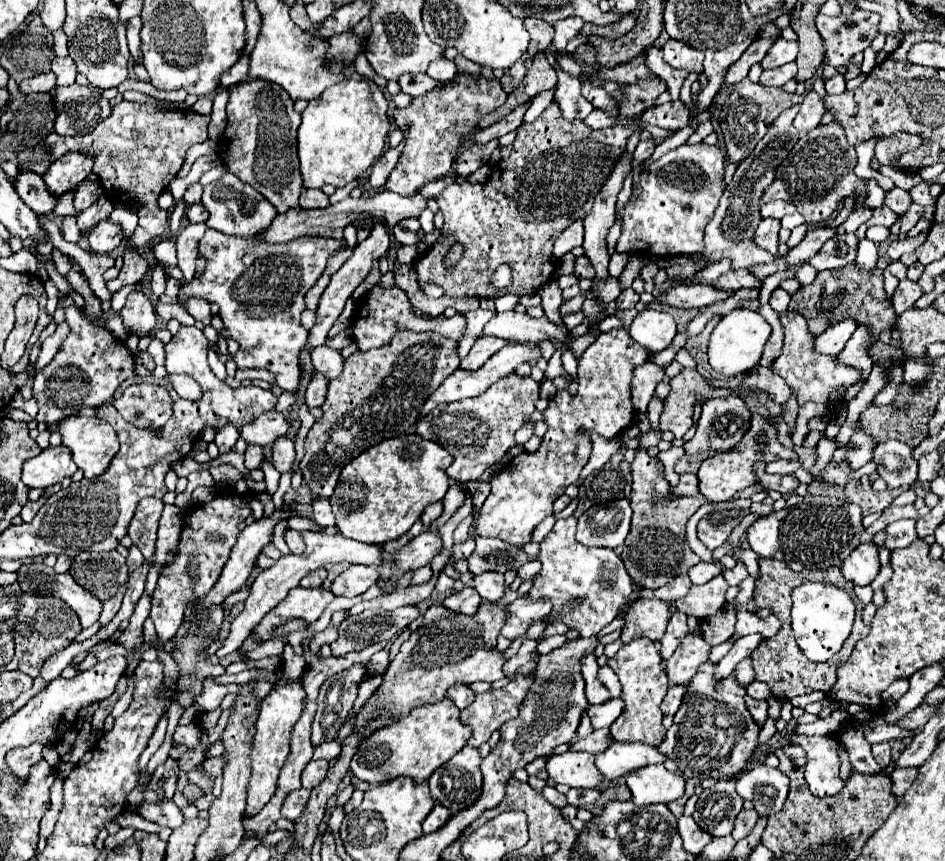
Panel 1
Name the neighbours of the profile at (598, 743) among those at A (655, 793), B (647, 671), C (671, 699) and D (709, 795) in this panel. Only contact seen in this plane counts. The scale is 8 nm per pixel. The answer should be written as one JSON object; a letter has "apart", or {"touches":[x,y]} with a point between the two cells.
{"A":"apart","B":{"touches":[611,735]},"C":"apart","D":"apart"}

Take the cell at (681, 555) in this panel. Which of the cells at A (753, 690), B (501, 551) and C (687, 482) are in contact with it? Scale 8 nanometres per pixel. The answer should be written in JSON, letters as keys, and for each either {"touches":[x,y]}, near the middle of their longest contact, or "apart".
{"A":"apart","B":"apart","C":{"touches":[683,495]}}

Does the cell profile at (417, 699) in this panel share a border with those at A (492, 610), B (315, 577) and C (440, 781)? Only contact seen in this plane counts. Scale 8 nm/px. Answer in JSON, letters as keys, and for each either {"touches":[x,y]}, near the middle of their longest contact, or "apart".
{"A":{"touches":[481,635]},"B":"apart","C":"apart"}

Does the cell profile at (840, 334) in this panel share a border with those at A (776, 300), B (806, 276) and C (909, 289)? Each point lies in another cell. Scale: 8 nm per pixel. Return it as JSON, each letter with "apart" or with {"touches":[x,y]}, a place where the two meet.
{"A":"apart","B":"apart","C":"apart"}

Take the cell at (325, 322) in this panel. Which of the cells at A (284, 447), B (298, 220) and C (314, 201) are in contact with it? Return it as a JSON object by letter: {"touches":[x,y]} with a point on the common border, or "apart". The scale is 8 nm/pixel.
{"A":"apart","B":{"touches":[383,222]},"C":"apart"}

